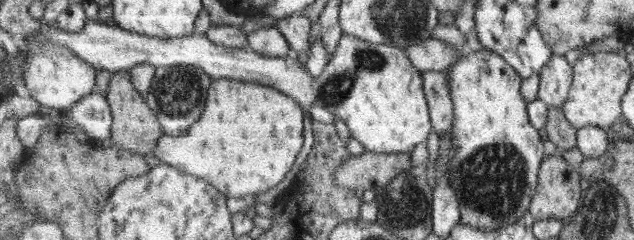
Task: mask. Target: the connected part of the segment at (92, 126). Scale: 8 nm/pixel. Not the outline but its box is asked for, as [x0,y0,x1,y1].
[61,92,114,140]

